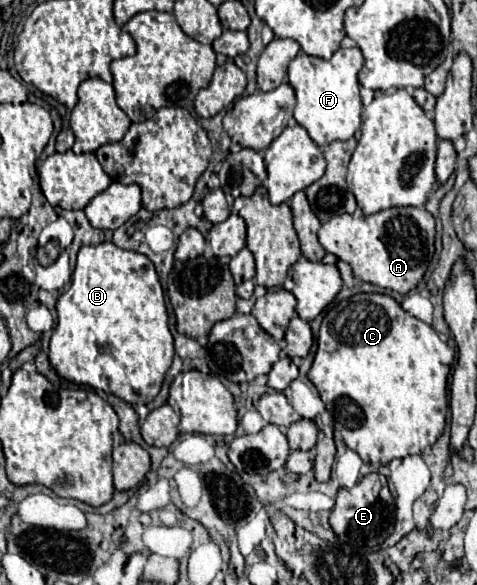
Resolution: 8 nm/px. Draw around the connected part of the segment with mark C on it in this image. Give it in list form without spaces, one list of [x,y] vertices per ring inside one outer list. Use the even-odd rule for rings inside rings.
[[[356,294],[326,312],[308,378],[318,388],[346,446],[366,464],[380,466],[394,458],[422,454],[440,438],[449,410],[446,386],[454,358],[456,352],[440,340],[434,328],[404,312],[394,298],[386,294]]]

